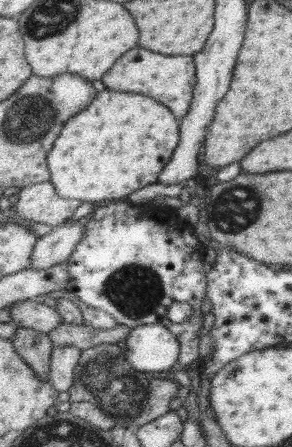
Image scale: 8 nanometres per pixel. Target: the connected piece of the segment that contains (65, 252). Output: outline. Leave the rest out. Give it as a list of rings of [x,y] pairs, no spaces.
[[[71,220],[53,226],[49,233],[38,237],[30,268],[48,268],[66,262],[72,251],[76,249],[78,241],[84,237],[84,231],[86,226]]]

